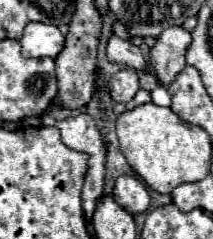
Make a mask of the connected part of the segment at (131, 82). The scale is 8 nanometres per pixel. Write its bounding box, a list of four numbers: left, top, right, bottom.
[108,69,140,103]

